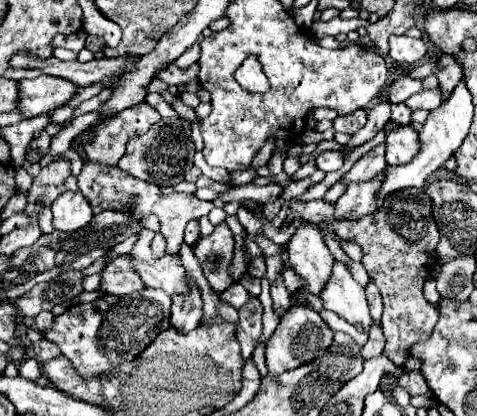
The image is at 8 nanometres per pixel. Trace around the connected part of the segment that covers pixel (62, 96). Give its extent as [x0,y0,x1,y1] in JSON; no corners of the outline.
[19,74,79,118]

